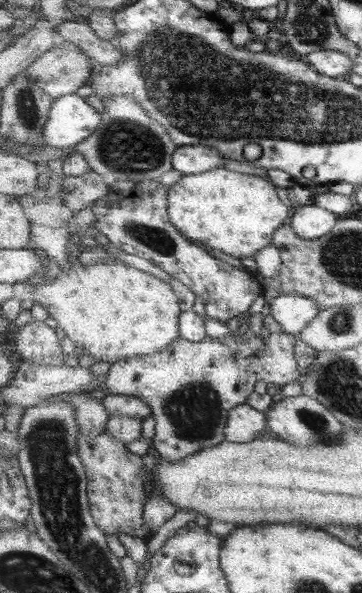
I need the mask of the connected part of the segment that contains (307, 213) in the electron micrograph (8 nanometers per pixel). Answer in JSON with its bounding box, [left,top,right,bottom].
[292,203,343,240]

